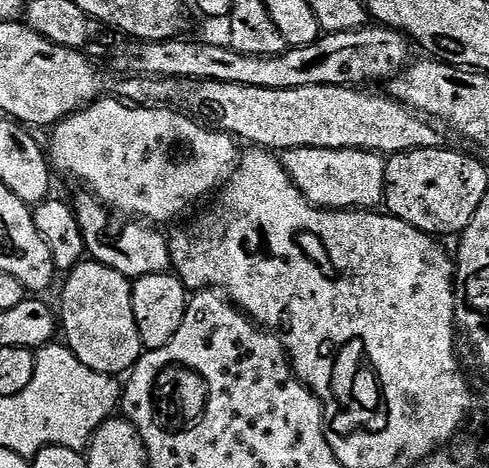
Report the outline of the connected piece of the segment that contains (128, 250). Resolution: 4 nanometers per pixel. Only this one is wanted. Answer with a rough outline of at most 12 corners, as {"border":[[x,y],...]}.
{"border":[[74,202],[84,249],[130,280],[172,270],[169,239],[140,220],[108,239],[109,207]]}

